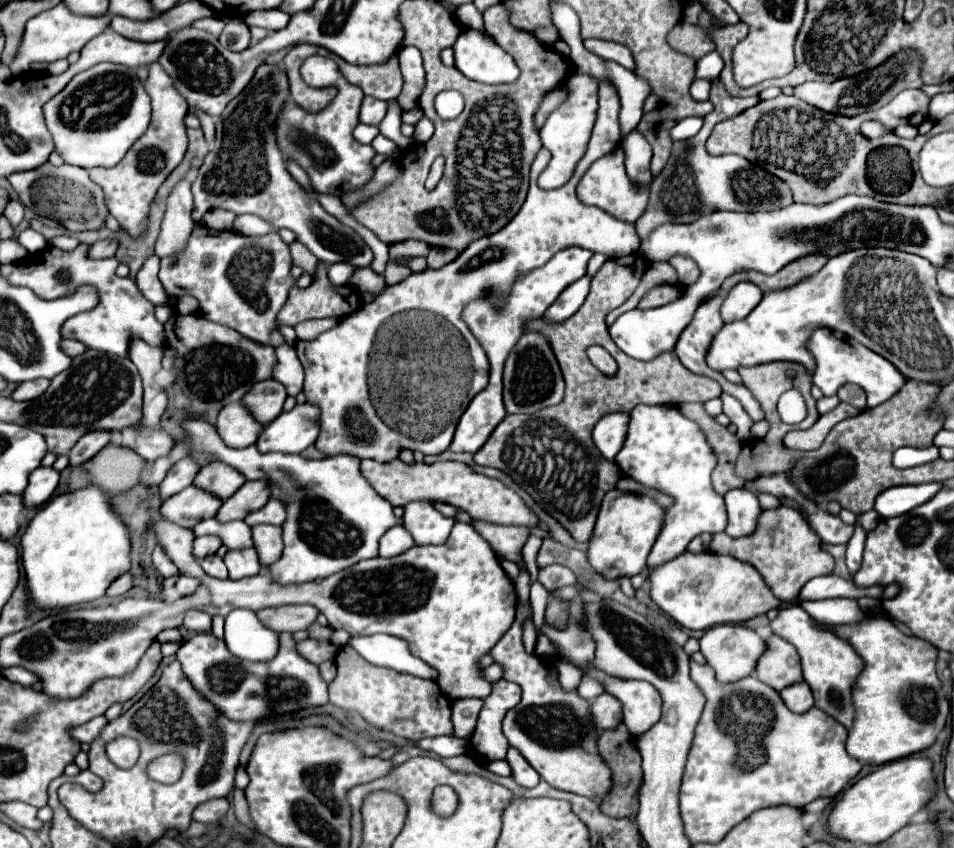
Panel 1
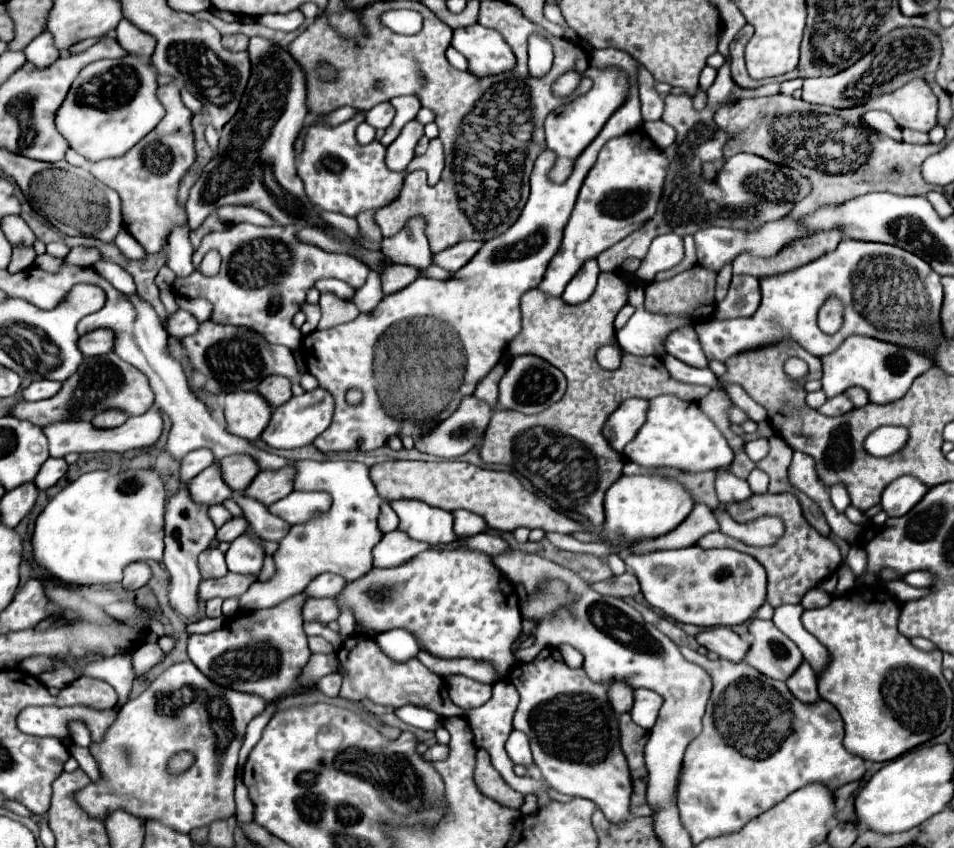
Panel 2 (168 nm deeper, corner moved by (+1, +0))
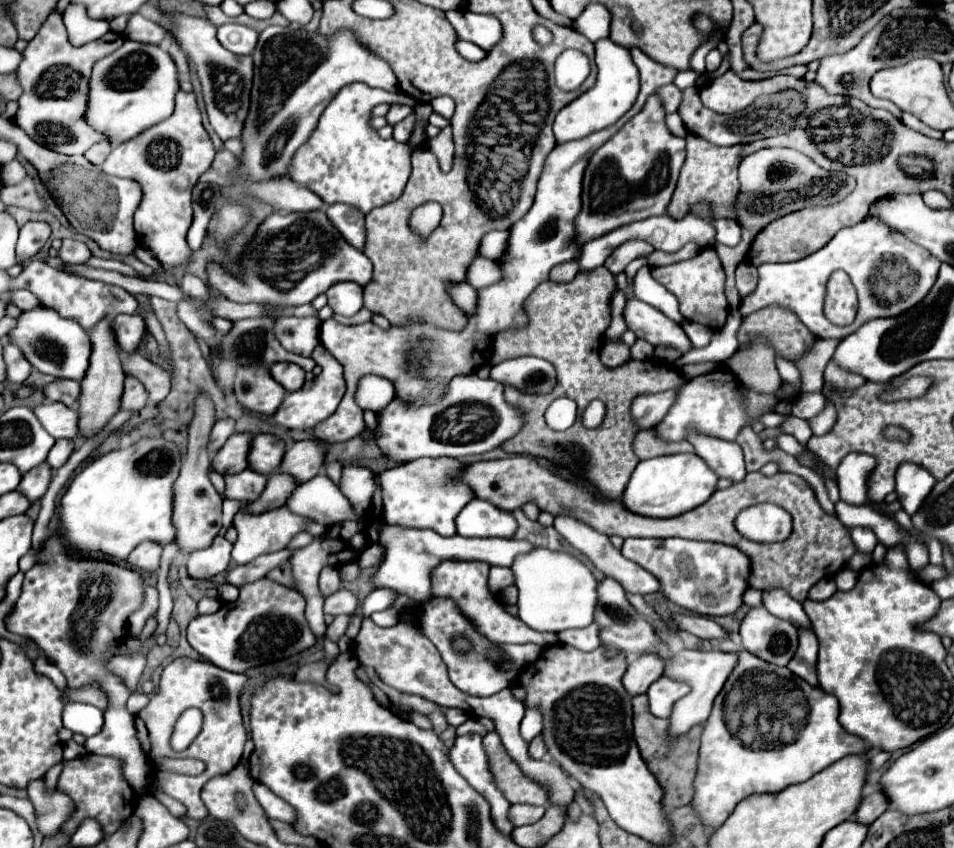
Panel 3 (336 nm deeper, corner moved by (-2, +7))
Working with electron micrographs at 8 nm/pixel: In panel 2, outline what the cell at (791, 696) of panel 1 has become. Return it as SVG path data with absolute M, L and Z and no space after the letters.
M806 660L798 666L798 670L786 680L790 692L794 692L794 696L798 696L798 700L802 702L816 702L820 698L818 694L818 676L812 670L810 664L806 664Z

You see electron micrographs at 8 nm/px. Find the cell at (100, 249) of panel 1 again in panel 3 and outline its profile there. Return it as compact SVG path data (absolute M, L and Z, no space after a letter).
M63 239L63 247L59 249L59 257L67 263L85 263L91 257L91 251L83 241Z

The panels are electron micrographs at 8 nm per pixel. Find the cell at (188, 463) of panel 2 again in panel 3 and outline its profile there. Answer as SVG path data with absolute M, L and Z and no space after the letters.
M221 419L213 425L211 435L209 435L209 451L211 453L217 453L225 445L225 441L233 435L233 427L235 427L233 419Z

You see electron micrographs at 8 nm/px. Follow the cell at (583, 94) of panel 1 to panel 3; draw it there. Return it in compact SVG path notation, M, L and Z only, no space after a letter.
M601 39L595 43L595 63L599 67L595 87L591 87L581 97L577 97L567 107L563 107L555 117L553 133L559 143L583 139L595 131L601 131L601 129L613 125L623 113L627 113L631 109L631 105L637 99L639 73L637 73L637 67L629 55L629 49L613 43L611 39Z

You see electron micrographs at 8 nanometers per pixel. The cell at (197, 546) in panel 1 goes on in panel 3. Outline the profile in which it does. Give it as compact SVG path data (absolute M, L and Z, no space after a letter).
M273 473L267 481L265 491L261 493L261 497L253 503L247 505L247 513L255 515L255 513L265 513L267 509L275 509L275 507L283 507L287 497L291 495L291 491L297 487L297 483L293 481L293 477L285 475L285 473Z

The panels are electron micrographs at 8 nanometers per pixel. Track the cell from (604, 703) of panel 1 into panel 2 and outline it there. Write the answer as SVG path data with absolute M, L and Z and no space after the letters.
M626 682L610 684L610 704L616 712L630 712L634 706L634 688Z

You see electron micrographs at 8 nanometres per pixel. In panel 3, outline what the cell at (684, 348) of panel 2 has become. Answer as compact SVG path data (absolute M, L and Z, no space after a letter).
M639 299L627 301L625 321L627 321L627 327L639 339L649 341L653 347L669 347L669 349L677 349L681 353L687 353L693 349L689 337L685 335L685 331L681 329L679 323L671 321L661 311L657 311L655 307L651 307Z

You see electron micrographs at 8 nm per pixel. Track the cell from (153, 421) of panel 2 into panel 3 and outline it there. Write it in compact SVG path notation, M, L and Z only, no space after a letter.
M49 403L37 405L35 415L39 415L41 425L55 437L55 439L81 439L79 433L79 411L65 407L63 403Z

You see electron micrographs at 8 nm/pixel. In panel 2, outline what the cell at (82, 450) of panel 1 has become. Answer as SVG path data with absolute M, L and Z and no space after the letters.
M110 408L110 410L98 412L98 414L94 416L92 424L98 426L98 428L116 428L116 426L122 426L126 420L128 420L126 412L116 410L116 408Z

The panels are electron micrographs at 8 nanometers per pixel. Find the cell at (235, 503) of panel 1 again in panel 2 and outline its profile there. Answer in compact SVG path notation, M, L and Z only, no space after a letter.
M286 466L280 470L264 470L246 488L246 496L254 496L262 504L270 506L276 500L282 500L284 496L294 492L294 472L294 466Z

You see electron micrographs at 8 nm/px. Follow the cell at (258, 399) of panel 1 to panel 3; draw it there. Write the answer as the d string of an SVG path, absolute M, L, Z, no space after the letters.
M275 363L269 367L271 371L271 377L283 385L287 391L295 391L295 389L301 389L301 385L305 383L305 371L295 365L295 363Z

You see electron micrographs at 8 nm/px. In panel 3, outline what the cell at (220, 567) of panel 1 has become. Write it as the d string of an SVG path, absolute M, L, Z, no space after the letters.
M217 535L211 547L189 555L189 575L193 579L209 579L213 575L223 573L231 563L231 547L233 545L223 535Z

